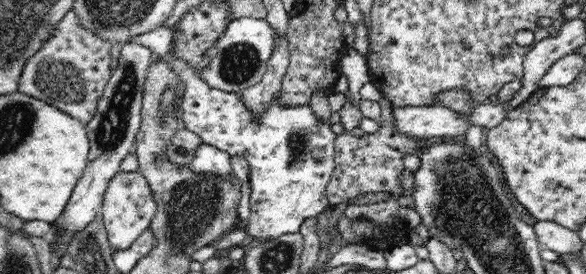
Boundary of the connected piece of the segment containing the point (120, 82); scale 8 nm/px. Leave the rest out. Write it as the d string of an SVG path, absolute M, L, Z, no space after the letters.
M128 41L121 47L117 67L108 80L102 98L96 105L94 118L86 124L87 137L89 138L89 155L86 168L78 186L74 188L72 198L67 200L62 214L51 223L49 235L57 234L55 243L51 246L57 256L62 257L67 252L70 240L84 230L94 216L101 212L103 194L109 185L110 179L120 172L120 166L127 154L134 151L136 134L141 126L142 95L147 72L152 63L152 51L144 45Z

